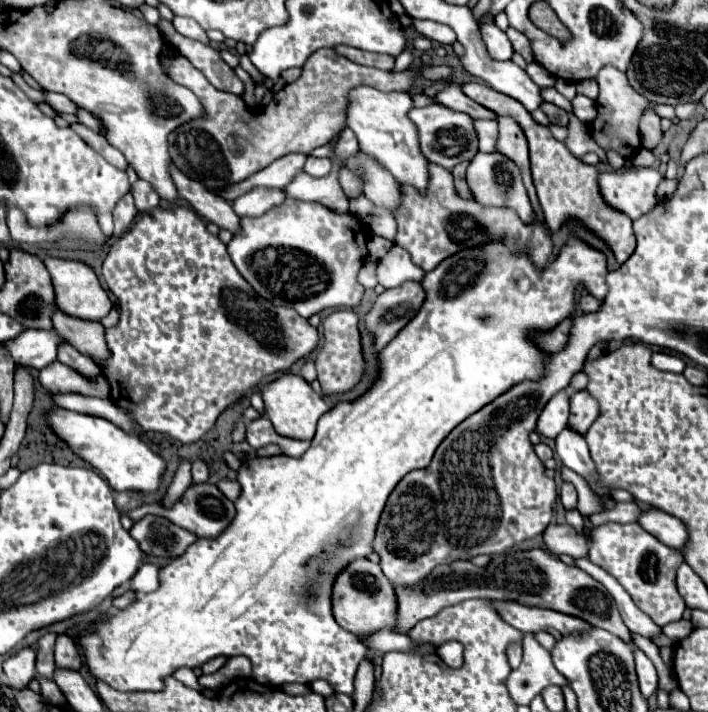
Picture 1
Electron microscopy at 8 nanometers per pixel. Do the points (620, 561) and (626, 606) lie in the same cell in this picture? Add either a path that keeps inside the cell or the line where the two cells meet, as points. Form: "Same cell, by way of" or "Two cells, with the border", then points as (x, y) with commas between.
Two cells, with the border (587, 558), (598, 567), (602, 567), (610, 575), (613, 575), (618, 580), (618, 583), (630, 594), (634, 603), (660, 627)

